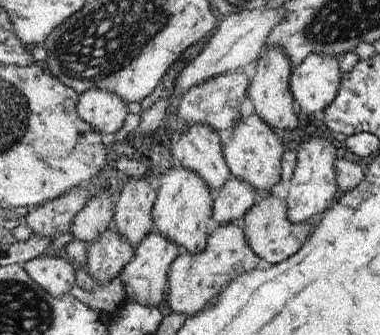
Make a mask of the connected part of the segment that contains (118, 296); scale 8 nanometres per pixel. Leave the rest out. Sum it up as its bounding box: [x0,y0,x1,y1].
[70,276,126,313]

